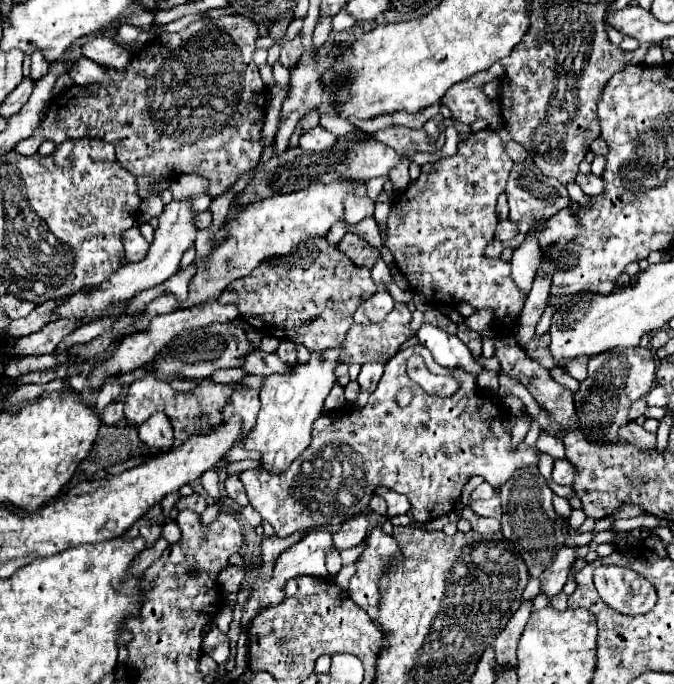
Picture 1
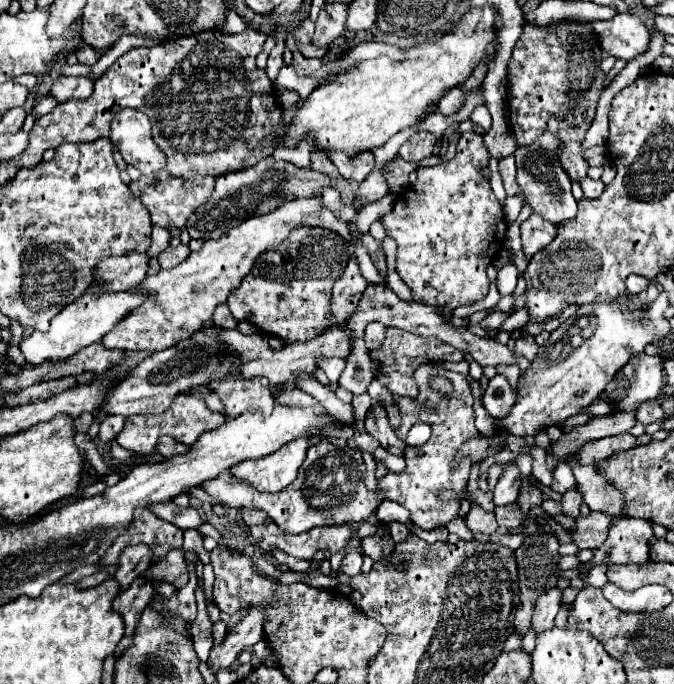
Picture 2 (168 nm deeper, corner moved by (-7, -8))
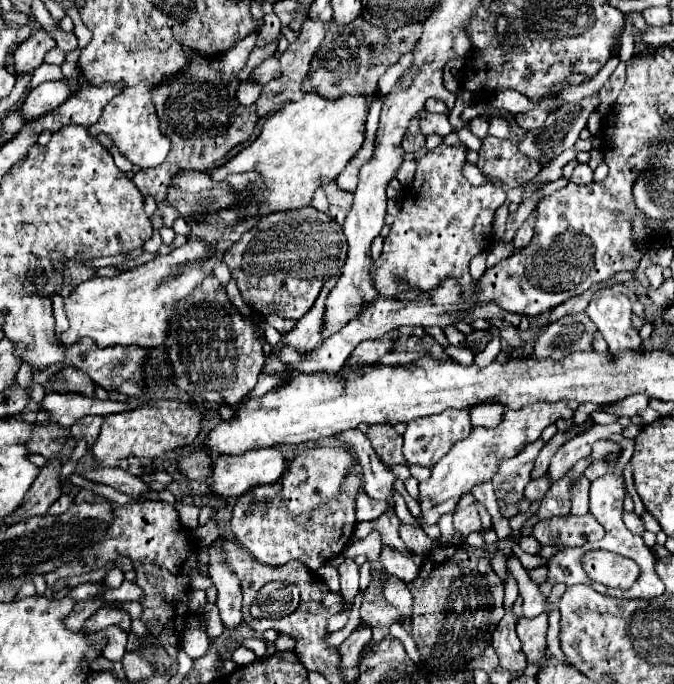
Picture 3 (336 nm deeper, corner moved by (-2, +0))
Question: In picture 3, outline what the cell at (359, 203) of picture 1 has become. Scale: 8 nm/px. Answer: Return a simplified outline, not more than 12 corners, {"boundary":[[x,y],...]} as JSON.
{"boundary":[[466,144],[418,160],[372,278],[474,280],[506,192],[462,174]]}

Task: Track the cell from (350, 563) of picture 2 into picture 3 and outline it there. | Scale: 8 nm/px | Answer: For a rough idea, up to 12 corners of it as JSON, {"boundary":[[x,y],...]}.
{"boundary":[[346,558],[340,568],[340,594],[354,600],[358,592],[358,564]]}

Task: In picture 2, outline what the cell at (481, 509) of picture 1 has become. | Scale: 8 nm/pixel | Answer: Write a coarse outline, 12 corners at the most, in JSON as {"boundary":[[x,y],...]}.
{"boundary":[[471,506],[465,524],[471,532],[493,534],[495,514]]}

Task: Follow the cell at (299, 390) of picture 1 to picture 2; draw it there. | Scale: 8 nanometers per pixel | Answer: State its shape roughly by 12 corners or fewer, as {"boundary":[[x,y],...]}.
{"boundary":[[307,438],[267,458],[231,466],[259,492],[279,492],[297,478]]}

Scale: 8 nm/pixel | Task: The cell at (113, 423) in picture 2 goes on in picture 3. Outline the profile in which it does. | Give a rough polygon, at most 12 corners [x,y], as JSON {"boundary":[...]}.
{"boundary":[[86,416],[78,420],[70,434],[86,438],[92,446],[100,434],[104,416]]}

